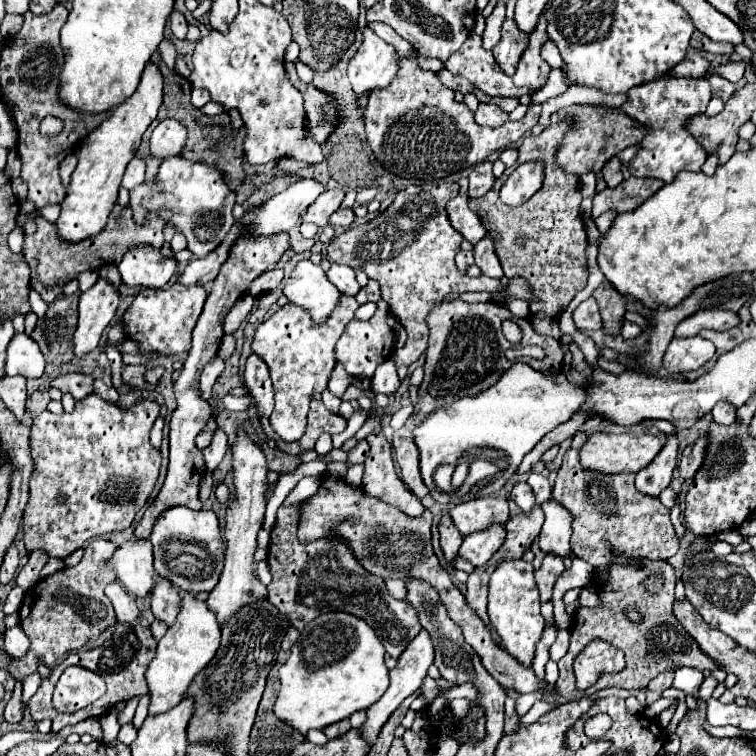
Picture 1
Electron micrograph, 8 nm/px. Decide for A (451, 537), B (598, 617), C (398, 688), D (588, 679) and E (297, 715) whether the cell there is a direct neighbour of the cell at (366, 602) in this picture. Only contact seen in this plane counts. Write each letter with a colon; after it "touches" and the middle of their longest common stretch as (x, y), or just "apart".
A: apart
B: apart
C: touches (408, 643)
D: apart
E: touches (353, 616)

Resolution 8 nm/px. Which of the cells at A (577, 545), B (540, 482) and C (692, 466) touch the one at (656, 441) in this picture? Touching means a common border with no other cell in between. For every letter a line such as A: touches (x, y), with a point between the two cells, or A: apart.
A: touches (597, 471)
B: apart
C: apart

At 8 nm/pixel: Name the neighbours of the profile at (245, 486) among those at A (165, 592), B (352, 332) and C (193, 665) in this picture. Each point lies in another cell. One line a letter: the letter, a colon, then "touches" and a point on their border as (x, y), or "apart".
A: apart
B: apart
C: touches (214, 613)

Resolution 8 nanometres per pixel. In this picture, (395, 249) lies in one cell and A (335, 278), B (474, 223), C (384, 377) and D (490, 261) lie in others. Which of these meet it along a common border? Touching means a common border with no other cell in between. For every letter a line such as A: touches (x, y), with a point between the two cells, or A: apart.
A: touches (344, 265)
B: touches (449, 221)
C: touches (393, 363)
D: touches (491, 278)

